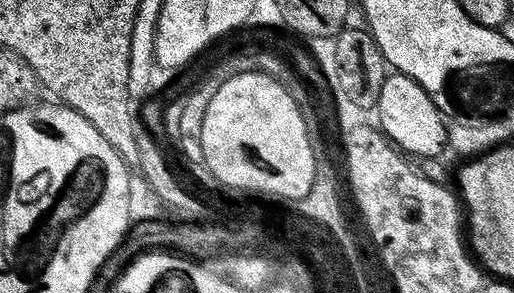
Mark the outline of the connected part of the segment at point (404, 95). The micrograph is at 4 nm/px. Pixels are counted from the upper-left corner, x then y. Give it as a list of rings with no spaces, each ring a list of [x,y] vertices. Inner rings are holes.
[[[392,71],[382,83],[382,91],[378,91],[374,113],[380,116],[378,125],[384,136],[397,149],[413,158],[436,157],[440,152],[445,152],[448,144],[446,117],[445,114],[440,114],[436,101],[437,98],[427,93],[414,79],[404,73]]]

